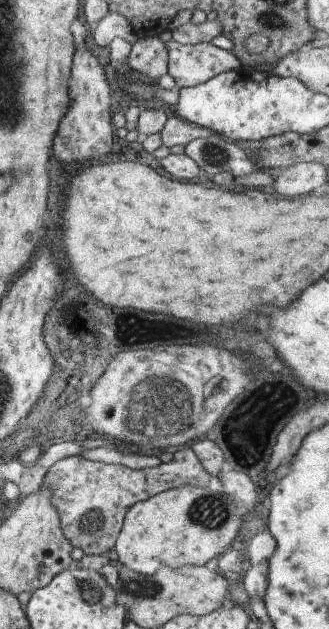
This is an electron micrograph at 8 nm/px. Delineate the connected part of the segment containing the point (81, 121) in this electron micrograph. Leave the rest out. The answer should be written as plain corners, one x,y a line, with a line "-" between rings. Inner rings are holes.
75,45
71,75
67,83
69,109
59,121
59,129
53,137
53,155
61,163
81,163
99,159
109,153
115,143
115,127
109,115
111,91
104,77
104,71
97,59
85,49
85,45

